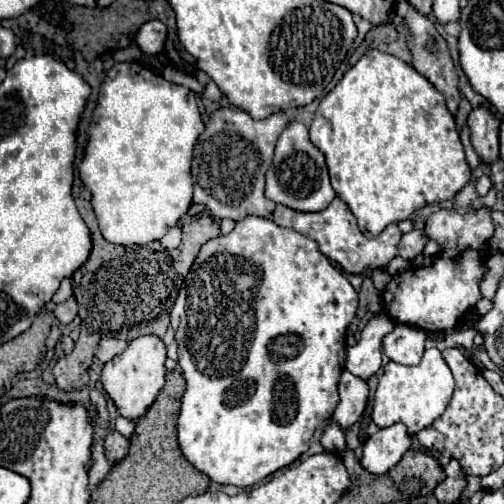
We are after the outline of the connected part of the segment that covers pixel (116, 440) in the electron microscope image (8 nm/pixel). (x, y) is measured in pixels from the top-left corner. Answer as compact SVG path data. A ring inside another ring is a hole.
M111 431L105 437L105 451L107 451L107 459L111 463L119 463L127 455L127 451L129 451L129 439L123 437L117 431Z

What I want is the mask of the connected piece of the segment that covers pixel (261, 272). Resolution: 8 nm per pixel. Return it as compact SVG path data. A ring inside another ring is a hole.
M245 217L235 223L235 229L231 233L209 239L201 247L197 259L193 261L191 271L187 273L183 287L179 291L179 297L171 311L171 327L175 329L175 339L179 343L179 365L187 381L187 387L181 399L179 421L177 421L179 447L185 459L195 469L205 473L211 479L211 483L251 487L263 481L265 477L269 477L271 473L275 473L277 469L291 465L301 453L305 453L309 449L309 439L313 437L315 429L331 417L333 409L339 403L337 383L339 383L339 375L345 369L345 351L347 351L345 331L349 323L353 321L355 311L357 311L357 293L351 287L351 283L319 251L317 241L297 233L295 229L279 227L271 219L265 219L265 217Z

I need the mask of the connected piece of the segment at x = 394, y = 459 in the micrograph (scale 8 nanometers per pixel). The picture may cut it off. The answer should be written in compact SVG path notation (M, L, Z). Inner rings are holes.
M397 423L385 429L379 429L373 437L369 437L363 445L361 465L371 475L385 475L391 467L395 467L405 451L411 447L411 437L405 433L405 425Z

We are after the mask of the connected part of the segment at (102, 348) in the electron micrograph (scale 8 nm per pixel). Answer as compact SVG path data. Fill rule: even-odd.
M101 339L97 349L95 349L95 357L101 361L101 363L107 363L111 361L115 355L123 353L127 347L127 341L121 341L121 339Z

